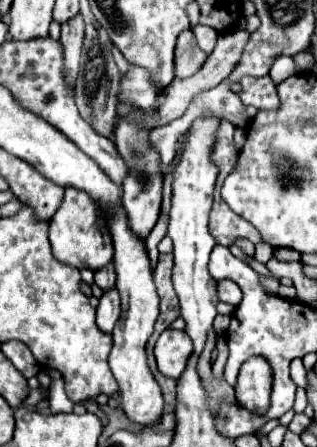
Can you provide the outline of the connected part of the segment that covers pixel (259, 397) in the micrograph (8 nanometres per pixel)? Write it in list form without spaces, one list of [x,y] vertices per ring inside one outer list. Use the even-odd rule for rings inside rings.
[[[251,358],[241,366],[235,396],[239,406],[263,416],[271,406],[271,368],[263,358]]]

